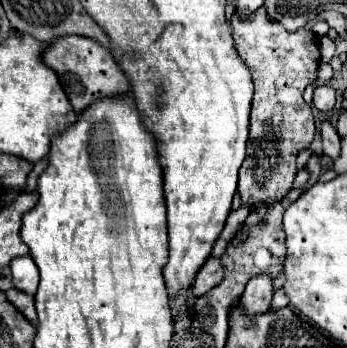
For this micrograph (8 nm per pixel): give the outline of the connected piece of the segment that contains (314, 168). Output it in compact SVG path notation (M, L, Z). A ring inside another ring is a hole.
M314 154L310 160L308 160L308 164L306 164L306 168L308 168L308 172L310 172L310 184L314 184L314 182L318 182L318 176L320 176L320 170L322 170L322 164L320 164L320 156L318 154Z

